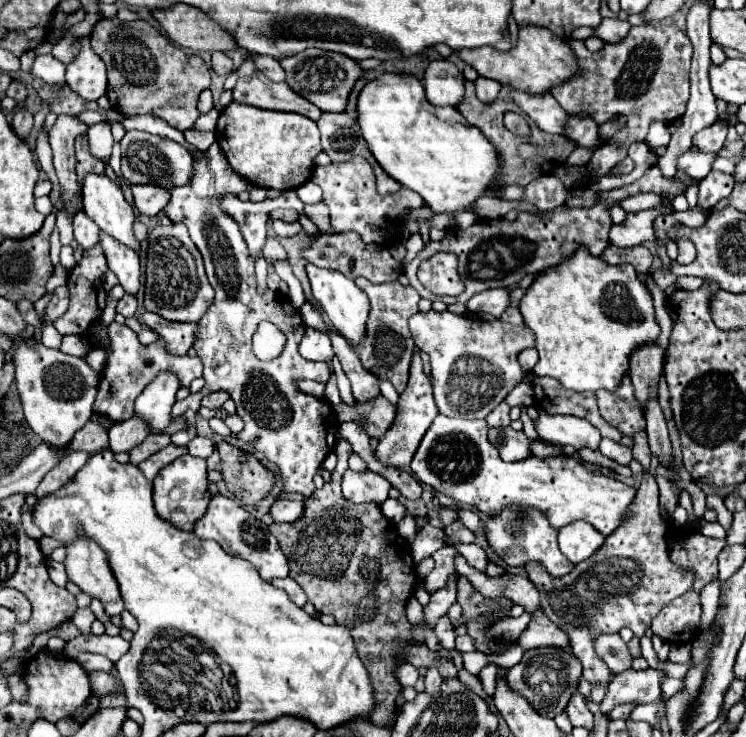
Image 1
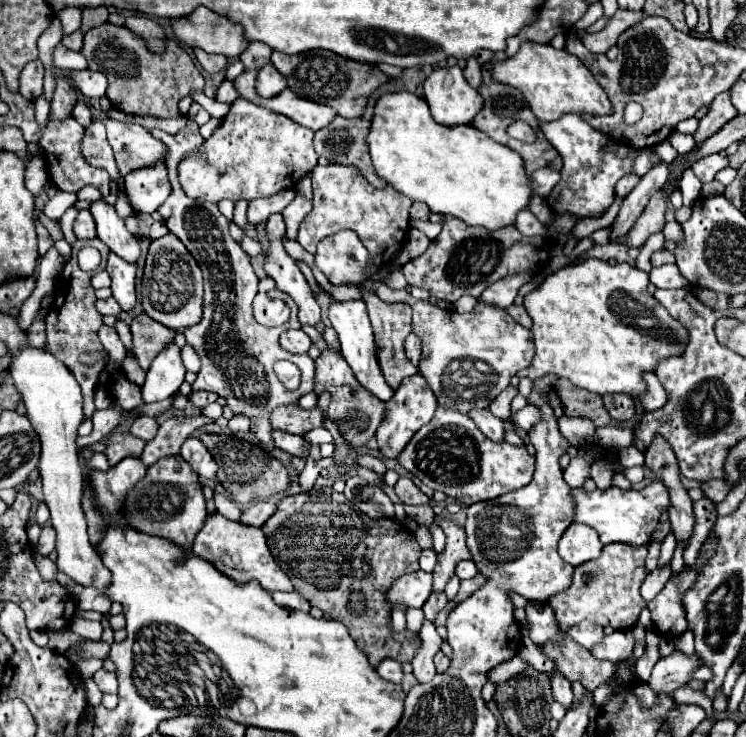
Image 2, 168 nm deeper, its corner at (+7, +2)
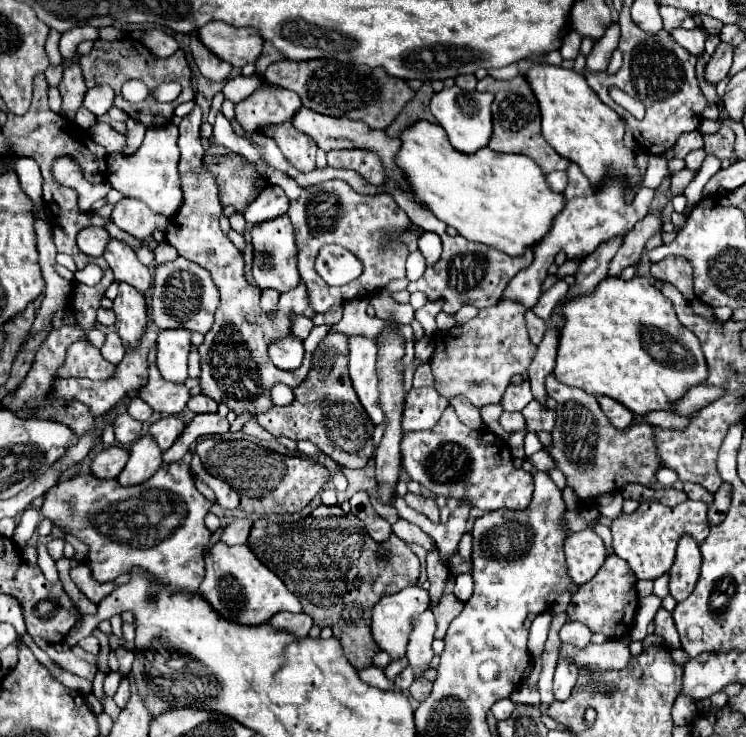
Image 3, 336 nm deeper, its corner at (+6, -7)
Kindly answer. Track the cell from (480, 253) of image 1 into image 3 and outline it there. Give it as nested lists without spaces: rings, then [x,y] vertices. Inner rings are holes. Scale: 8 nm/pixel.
[[[445,232],[441,240],[443,240],[441,260],[435,266],[427,268],[423,278],[419,278],[417,282],[409,282],[407,290],[409,292],[421,290],[427,294],[431,302],[441,300],[443,312],[447,314],[455,314],[465,304],[471,304],[479,310],[497,304],[503,296],[503,290],[511,282],[511,278],[533,262],[533,250],[527,250],[519,258],[511,258],[499,250],[493,250],[491,246],[465,240],[463,236],[449,236]]]

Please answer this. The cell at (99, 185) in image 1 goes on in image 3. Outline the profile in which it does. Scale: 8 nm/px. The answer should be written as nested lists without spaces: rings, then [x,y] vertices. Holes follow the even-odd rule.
[[[111,238],[103,256],[109,262],[117,282],[127,282],[129,286],[137,288],[141,294],[145,294],[151,288],[153,276],[149,274],[147,266],[139,262],[137,254],[127,244]]]

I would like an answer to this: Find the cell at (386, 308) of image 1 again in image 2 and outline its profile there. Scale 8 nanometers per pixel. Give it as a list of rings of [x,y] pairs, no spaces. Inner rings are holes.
[[[362,289],[362,301],[368,307],[368,315],[370,315],[370,323],[374,329],[374,339],[376,339],[376,357],[378,357],[378,365],[380,371],[386,379],[386,383],[396,389],[404,377],[418,373],[418,367],[414,367],[406,355],[404,355],[404,339],[410,335],[410,319],[412,319],[412,307],[408,303],[384,303],[372,289]]]

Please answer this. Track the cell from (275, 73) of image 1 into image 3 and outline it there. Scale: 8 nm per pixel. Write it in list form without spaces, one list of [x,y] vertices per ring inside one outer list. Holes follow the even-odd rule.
[[[263,82],[247,100],[235,104],[235,114],[243,130],[257,132],[259,128],[291,122],[301,106],[301,98],[295,92]]]

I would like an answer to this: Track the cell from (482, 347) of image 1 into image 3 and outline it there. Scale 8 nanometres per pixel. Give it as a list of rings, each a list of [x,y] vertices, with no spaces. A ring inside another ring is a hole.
[[[501,300],[491,308],[479,310],[479,314],[467,324],[437,332],[433,336],[435,352],[429,362],[435,376],[435,390],[445,398],[465,396],[477,408],[499,402],[511,376],[523,374],[537,350],[527,334],[525,312],[527,308],[521,302]]]

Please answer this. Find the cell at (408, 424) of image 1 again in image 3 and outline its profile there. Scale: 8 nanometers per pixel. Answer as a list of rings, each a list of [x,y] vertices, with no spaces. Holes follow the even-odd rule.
[[[411,388],[403,412],[403,432],[433,428],[447,406],[449,400],[435,388]]]

